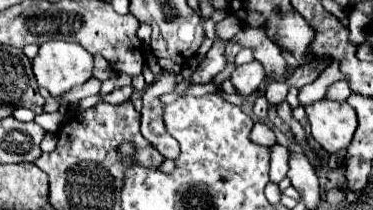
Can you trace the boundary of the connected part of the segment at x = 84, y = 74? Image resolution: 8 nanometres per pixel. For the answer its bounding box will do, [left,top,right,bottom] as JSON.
[33,41,93,95]

